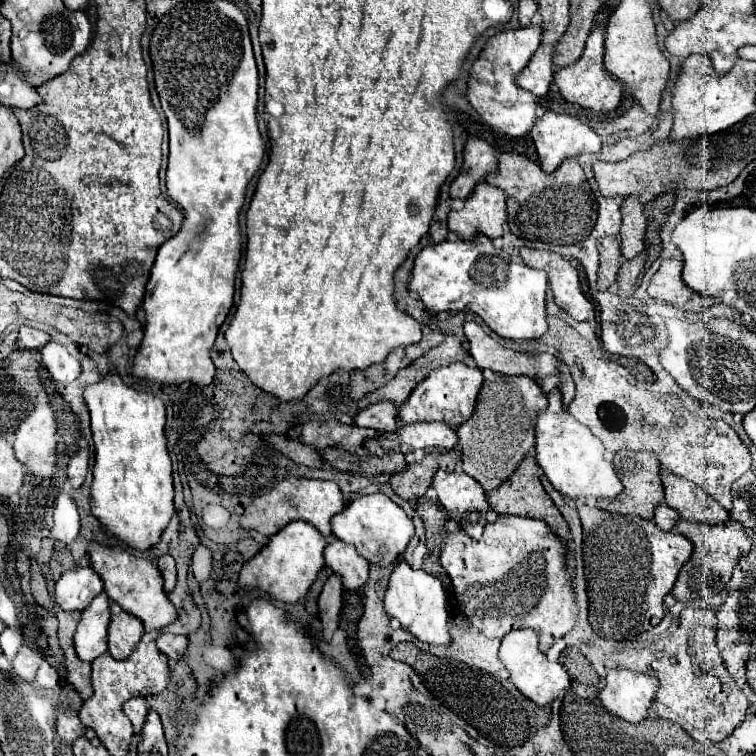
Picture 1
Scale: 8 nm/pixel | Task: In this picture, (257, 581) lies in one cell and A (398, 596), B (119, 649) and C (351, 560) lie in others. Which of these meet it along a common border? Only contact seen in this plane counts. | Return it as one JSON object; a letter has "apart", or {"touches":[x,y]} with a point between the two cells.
{"A":"apart","B":"apart","C":{"touches":[323,552]}}

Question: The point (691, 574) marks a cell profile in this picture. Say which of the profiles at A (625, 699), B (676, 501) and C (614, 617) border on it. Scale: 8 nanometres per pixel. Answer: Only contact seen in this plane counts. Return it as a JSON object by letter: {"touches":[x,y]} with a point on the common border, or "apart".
{"A":"apart","B":{"touches":[705,522]},"C":{"touches":[686,561]}}

